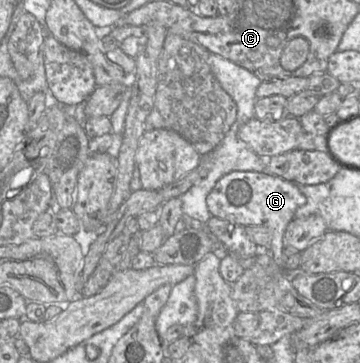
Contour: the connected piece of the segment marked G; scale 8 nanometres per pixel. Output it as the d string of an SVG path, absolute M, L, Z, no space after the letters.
M232 171L222 176L207 195L206 204L212 216L240 226L266 226L271 230L269 253L282 268L283 236L296 210L306 203L298 186L267 172Z

